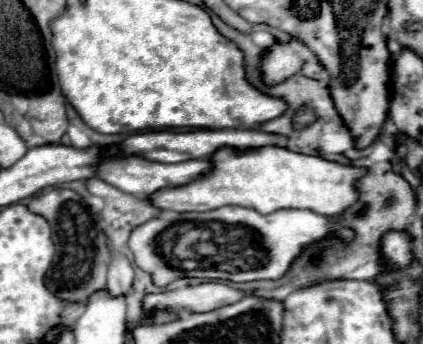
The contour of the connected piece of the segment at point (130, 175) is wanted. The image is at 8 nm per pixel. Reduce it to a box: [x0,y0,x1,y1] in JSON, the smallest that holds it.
[99,155,213,197]

